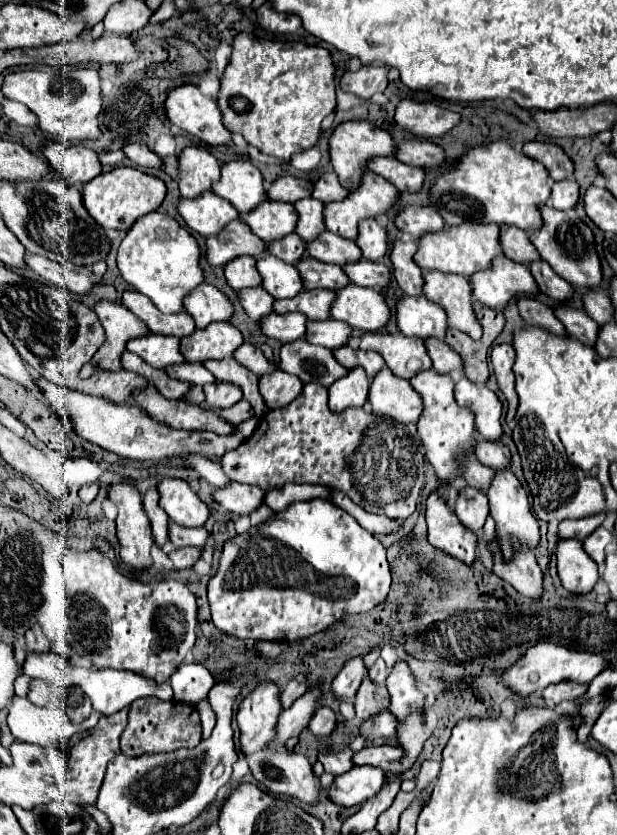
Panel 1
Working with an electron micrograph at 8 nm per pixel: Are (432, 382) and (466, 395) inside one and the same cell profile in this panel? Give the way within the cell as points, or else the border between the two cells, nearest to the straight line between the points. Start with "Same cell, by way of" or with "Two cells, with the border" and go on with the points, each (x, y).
Two cells, with the border (456, 381), (456, 385), (454, 388), (455, 399), (461, 407), (470, 409), (475, 414), (475, 425), (479, 437)

